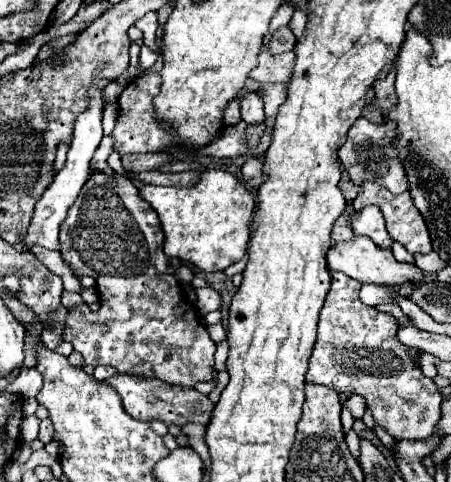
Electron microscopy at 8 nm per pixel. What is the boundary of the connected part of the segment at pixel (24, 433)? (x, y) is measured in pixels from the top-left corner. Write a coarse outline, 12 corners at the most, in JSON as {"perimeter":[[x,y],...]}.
{"perimeter":[[27,416],[21,424],[21,442],[37,438],[39,418]]}

